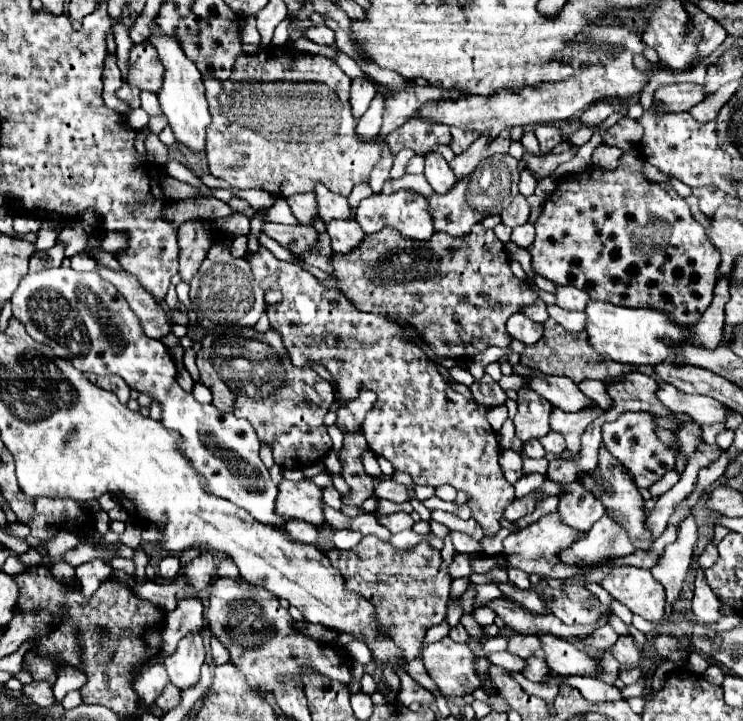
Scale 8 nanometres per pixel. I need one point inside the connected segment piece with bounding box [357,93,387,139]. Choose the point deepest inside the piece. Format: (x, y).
(370, 123)

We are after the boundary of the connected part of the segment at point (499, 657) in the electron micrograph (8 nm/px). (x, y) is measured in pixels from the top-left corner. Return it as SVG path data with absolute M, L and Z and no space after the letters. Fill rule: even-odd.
M497 651L497 653L489 653L487 659L493 663L493 665L499 665L507 671L521 671L523 669L523 659L509 653L509 651Z

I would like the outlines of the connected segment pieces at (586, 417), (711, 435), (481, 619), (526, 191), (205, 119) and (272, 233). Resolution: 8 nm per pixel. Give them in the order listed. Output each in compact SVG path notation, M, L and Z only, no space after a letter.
M555 407L551 413L551 429L565 437L567 449L571 453L579 453L583 431L587 429L587 425L591 421L595 421L603 413L605 411L601 407L585 407L585 409L575 411L575 413L569 413L569 411Z
M707 425L703 427L703 441L709 443L709 445L717 445L715 443L715 437L725 429L725 425Z
M487 607L473 609L473 611L471 611L471 615L473 615L473 619L475 619L479 625L491 625L491 623L493 623L493 619L495 619L495 613L493 613L491 609L487 609Z
M523 169L520 173L519 193L525 195L525 197L529 197L529 195L533 195L535 185L537 185L537 179L533 177L532 172L528 169Z
M151 23L151 43L155 45L161 63L165 67L165 77L163 77L163 87L159 89L157 97L161 103L161 111L163 115L169 119L169 127L175 133L175 139L189 147L195 153L205 151L207 139L205 139L205 131L211 123L211 115L207 109L207 99L205 99L205 91L203 91L203 79L201 73L197 71L197 67L193 65L193 61L189 61L185 57L185 53L181 51L181 47L177 45L177 41L165 33L161 33L161 29L157 29L155 23Z
M265 223L263 233L275 239L279 245L289 249L295 255L301 255L305 251L313 251L317 243L317 231L307 225L279 225L279 223Z

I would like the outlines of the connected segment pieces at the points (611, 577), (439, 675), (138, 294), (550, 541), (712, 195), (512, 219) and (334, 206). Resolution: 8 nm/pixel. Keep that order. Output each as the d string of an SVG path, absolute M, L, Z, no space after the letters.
M633 565L617 567L601 581L601 587L619 603L627 605L631 613L641 615L647 621L663 617L665 589L661 589L661 583L647 569Z
M443 637L441 641L431 643L423 651L423 661L425 661L427 675L435 681L435 685L445 697L463 697L467 693L473 693L479 687L479 673L475 667L477 657L465 643L455 643L449 637Z
M99 265L99 275L105 281L113 283L117 287L117 291L121 291L121 295L127 299L133 313L139 317L139 323L147 337L161 339L163 335L167 335L171 331L171 323L169 323L165 311L161 309L161 305L155 303L151 293L147 293L131 273L125 273L125 271L117 273L117 271L111 271L111 269Z
M549 513L549 515L541 517L539 521L535 521L533 525L521 529L517 533L511 533L503 541L503 551L497 557L505 561L505 567L515 567L515 569L521 569L529 575L535 573L539 577L567 579L567 577L573 577L577 573L587 573L589 571L589 567L567 567L567 565L561 565L561 561L557 561L557 549L569 547L577 537L581 537L581 533L567 527L565 523L561 523L559 513Z
M703 187L703 189L693 189L693 195L697 195L699 199L699 209L711 217L717 211L717 201L721 199L723 191L721 189L713 189L713 187Z
M517 195L511 201L511 205L501 211L501 217L503 217L503 223L509 225L509 227L517 227L517 225L527 223L527 219L529 219L529 203L527 203L527 199Z
M317 185L315 195L317 195L317 203L319 203L319 217L325 225L329 225L335 219L351 217L351 207L345 197L329 193L329 189L325 189L325 185Z

